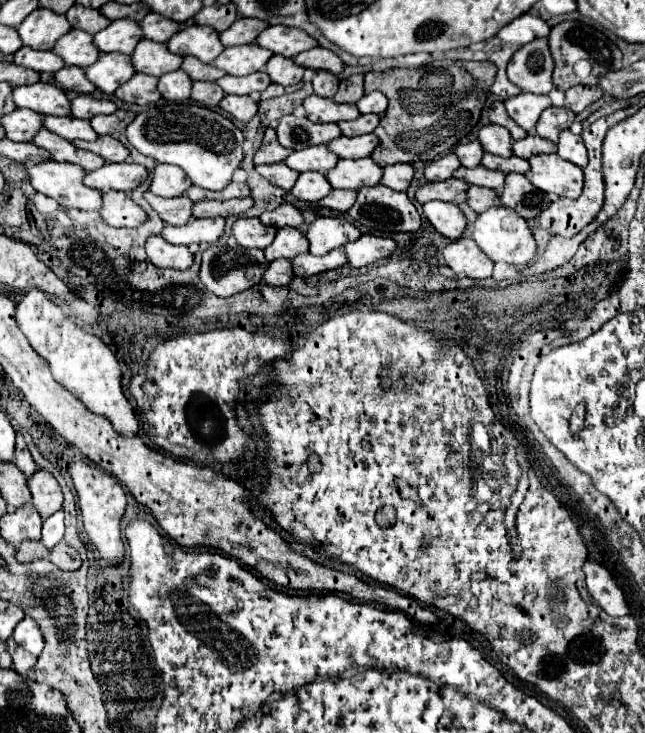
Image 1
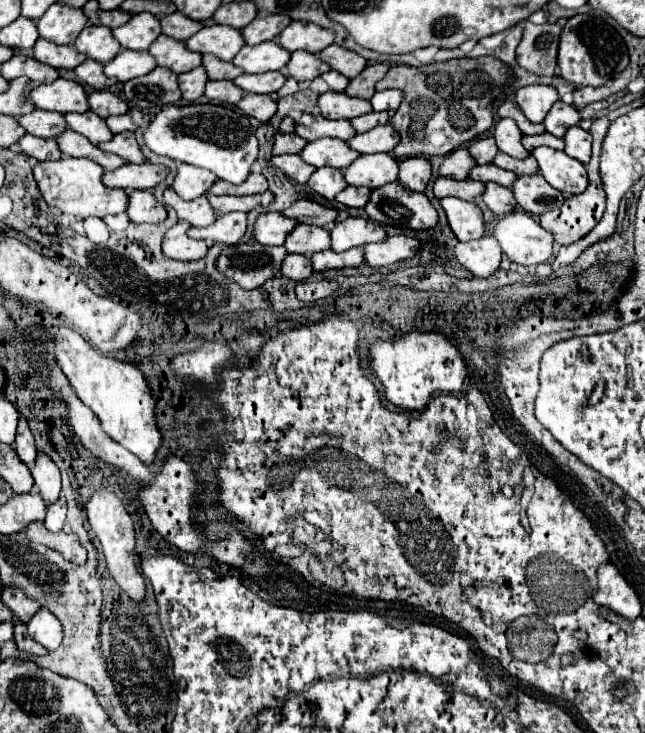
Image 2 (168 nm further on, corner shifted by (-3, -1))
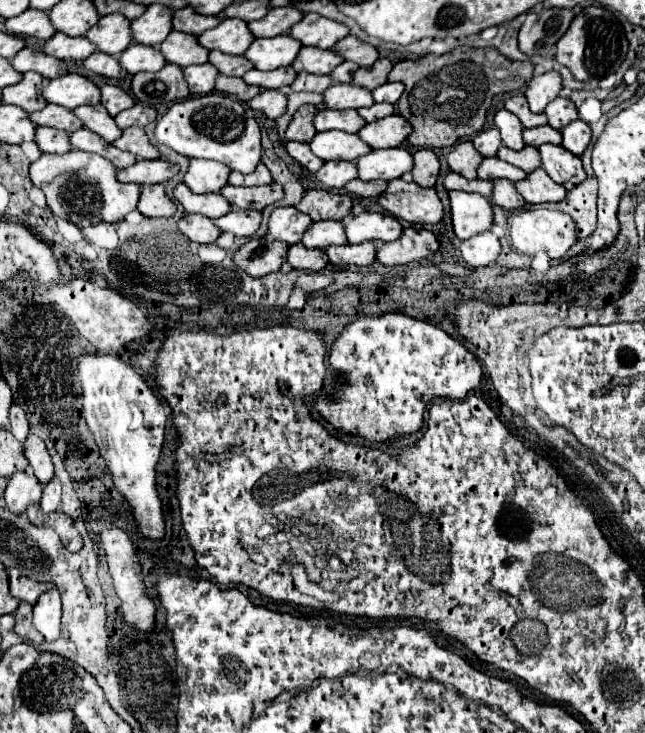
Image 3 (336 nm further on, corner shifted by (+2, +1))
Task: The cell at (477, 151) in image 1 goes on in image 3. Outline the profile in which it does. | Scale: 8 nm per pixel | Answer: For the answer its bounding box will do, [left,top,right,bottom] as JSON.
[472,128,502,156]

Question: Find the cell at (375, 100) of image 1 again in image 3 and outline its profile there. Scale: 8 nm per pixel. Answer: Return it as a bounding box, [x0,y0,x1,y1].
[372,82,404,104]

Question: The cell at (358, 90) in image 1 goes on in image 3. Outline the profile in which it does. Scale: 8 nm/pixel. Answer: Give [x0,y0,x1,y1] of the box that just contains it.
[354,58,392,90]

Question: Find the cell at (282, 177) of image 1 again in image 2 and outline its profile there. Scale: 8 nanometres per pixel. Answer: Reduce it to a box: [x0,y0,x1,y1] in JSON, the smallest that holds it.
[271,154,315,184]

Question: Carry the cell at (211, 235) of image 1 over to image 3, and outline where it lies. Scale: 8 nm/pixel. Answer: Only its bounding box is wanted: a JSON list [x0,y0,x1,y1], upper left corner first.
[214,208,262,238]

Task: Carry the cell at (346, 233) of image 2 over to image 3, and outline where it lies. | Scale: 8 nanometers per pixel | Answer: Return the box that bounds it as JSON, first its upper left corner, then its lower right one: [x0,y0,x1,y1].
[346,212,404,244]

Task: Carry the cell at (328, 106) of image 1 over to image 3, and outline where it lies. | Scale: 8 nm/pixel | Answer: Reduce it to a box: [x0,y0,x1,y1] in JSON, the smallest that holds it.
[324,84,374,110]

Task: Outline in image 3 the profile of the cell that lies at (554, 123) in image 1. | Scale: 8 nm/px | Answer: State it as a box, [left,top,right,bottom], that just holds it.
[546,98,578,130]

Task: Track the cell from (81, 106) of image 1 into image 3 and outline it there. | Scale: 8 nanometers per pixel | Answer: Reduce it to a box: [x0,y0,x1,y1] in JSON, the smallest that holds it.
[100,84,134,116]

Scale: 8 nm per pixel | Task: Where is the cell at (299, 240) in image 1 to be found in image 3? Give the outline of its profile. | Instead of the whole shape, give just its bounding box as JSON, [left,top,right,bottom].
[302,222,348,248]

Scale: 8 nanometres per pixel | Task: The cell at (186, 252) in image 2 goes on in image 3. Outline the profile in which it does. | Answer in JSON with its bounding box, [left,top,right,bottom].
[178,214,222,244]

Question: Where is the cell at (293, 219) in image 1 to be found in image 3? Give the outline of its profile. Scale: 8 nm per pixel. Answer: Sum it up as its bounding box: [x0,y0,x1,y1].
[296,190,352,222]

